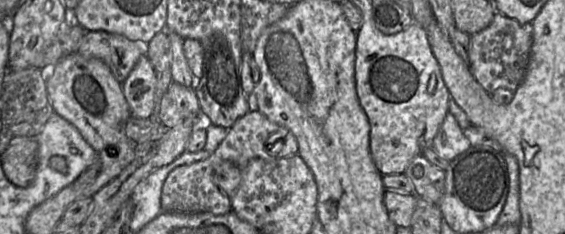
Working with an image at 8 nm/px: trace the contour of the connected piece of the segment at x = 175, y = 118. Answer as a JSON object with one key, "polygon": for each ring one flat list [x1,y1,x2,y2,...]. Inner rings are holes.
{"polygon":[[172,81,160,103,158,119,168,128,186,119,198,119,200,103,193,87]]}

